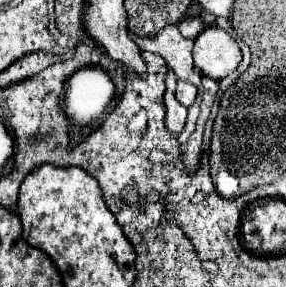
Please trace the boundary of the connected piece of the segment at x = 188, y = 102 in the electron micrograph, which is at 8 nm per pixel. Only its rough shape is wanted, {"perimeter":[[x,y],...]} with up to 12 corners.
{"perimeter":[[186,80],[176,82],[176,100],[192,106],[198,88]]}

